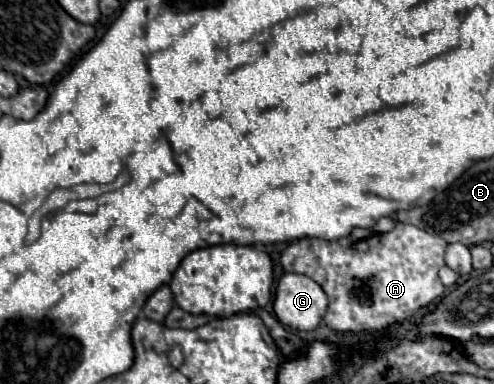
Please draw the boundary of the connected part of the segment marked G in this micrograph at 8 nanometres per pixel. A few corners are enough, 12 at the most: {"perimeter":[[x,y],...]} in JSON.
{"perimeter":[[285,274],[273,310],[283,326],[315,330],[325,316],[323,288]]}

